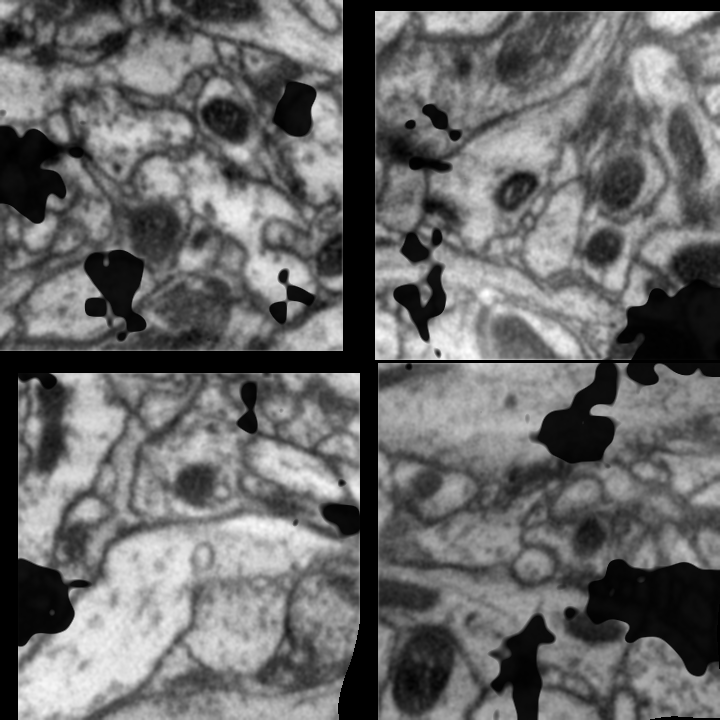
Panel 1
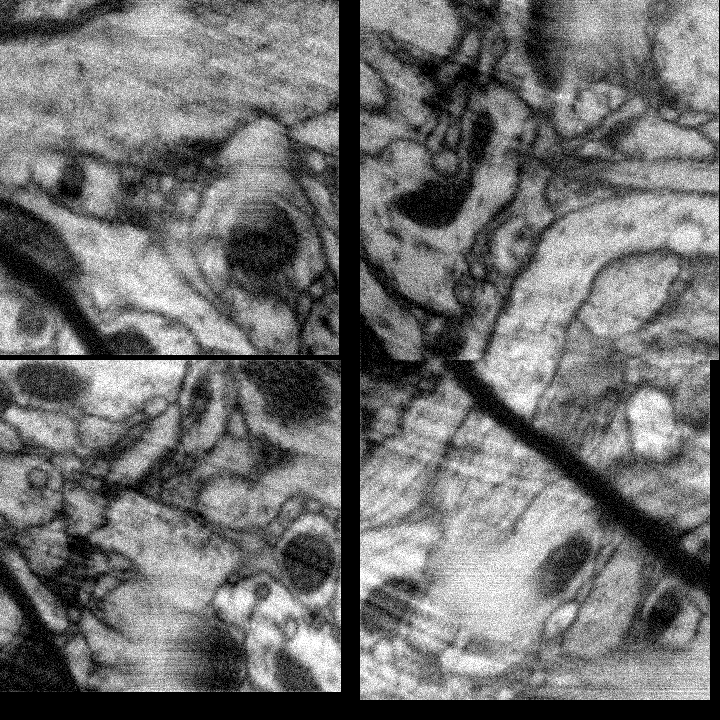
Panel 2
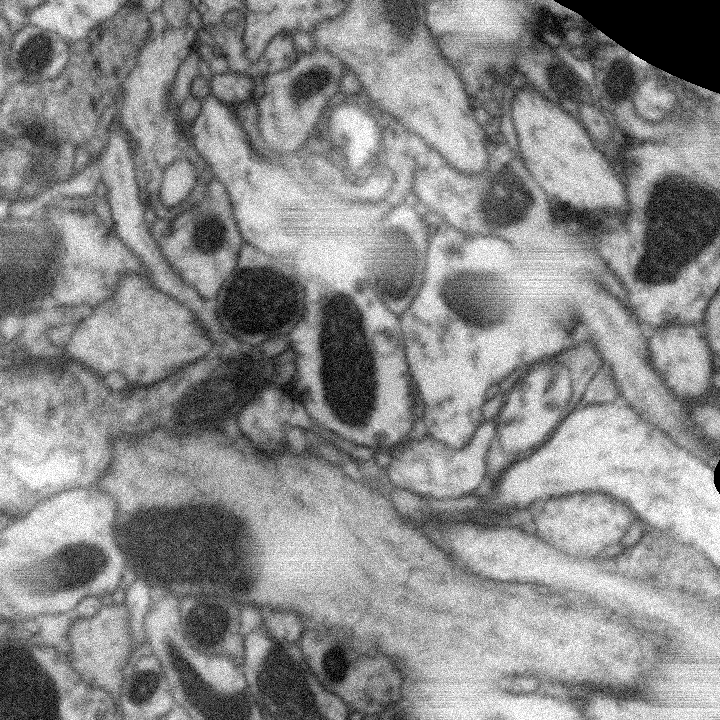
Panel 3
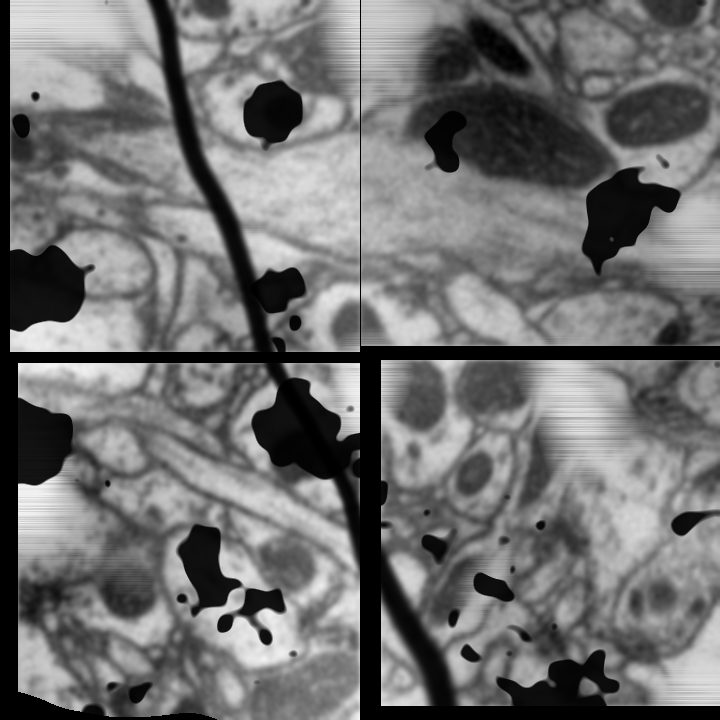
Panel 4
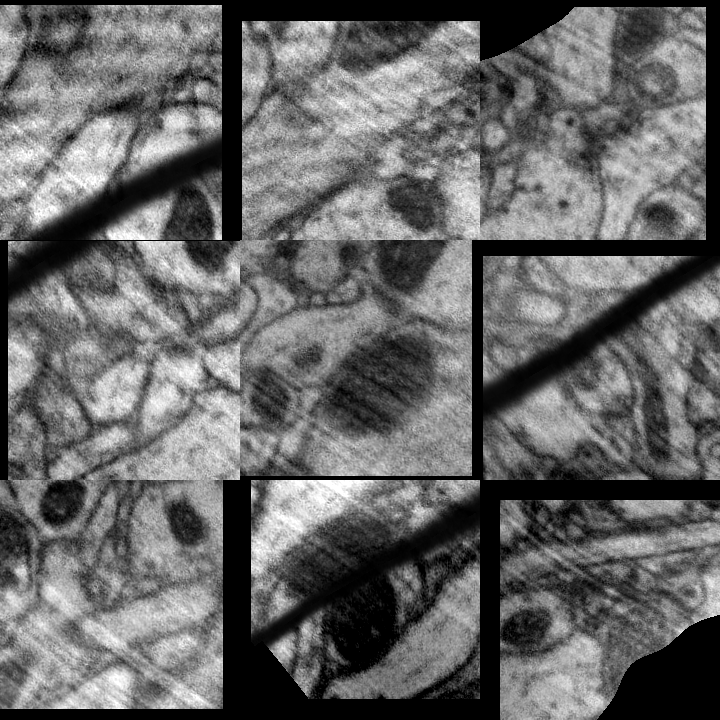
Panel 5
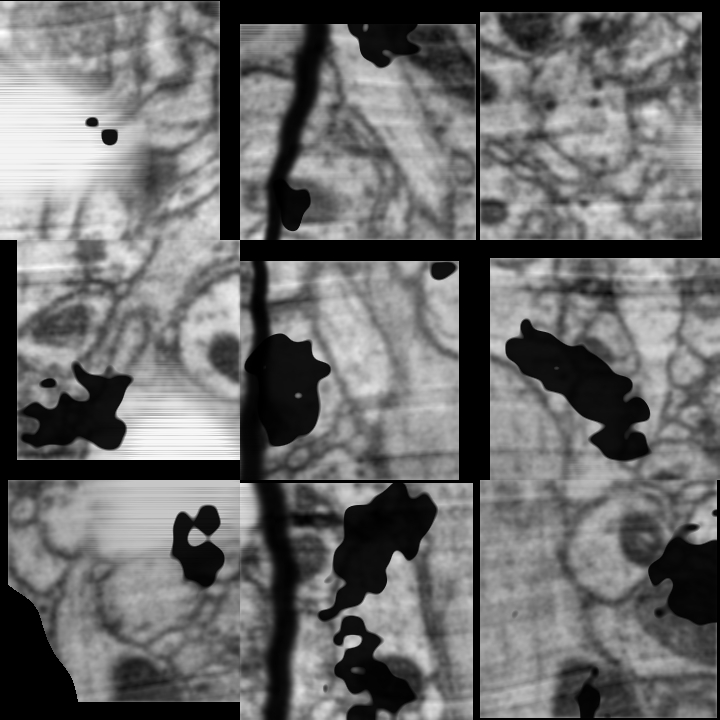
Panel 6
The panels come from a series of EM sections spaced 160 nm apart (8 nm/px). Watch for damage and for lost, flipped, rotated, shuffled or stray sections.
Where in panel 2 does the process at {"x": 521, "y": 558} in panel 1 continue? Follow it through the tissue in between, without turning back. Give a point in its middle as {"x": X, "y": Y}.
{"x": 211, "y": 256}

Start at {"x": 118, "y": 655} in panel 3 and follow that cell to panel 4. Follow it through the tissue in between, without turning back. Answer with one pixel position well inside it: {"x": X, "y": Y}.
{"x": 594, "y": 42}

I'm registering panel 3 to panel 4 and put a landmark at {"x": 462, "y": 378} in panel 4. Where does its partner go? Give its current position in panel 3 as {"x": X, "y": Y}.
{"x": 296, "y": 320}

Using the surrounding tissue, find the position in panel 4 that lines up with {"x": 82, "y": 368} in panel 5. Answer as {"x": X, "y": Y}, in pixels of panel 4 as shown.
{"x": 137, "y": 411}

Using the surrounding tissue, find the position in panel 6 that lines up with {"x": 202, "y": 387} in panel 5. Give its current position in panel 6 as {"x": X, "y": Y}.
{"x": 95, "y": 267}

